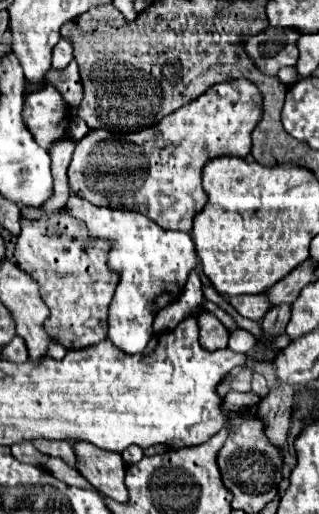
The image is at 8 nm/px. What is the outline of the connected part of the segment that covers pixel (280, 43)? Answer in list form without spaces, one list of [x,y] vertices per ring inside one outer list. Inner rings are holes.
[[[268,27],[258,35],[250,35],[242,47],[264,75],[276,77],[282,67],[294,65],[298,61],[298,37],[298,31]]]

